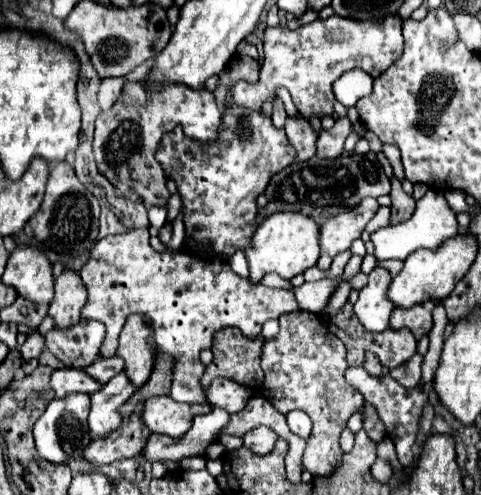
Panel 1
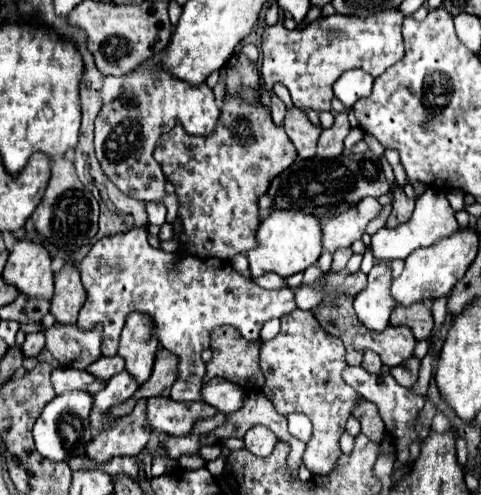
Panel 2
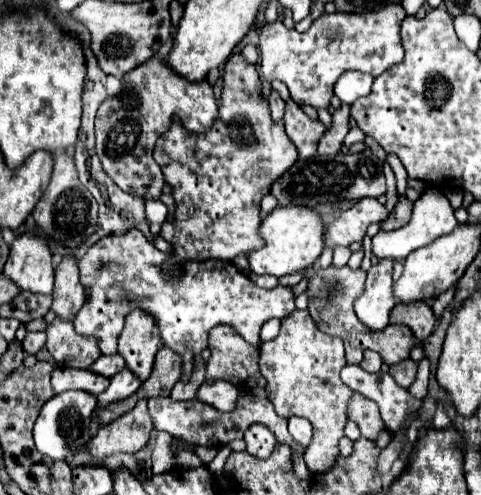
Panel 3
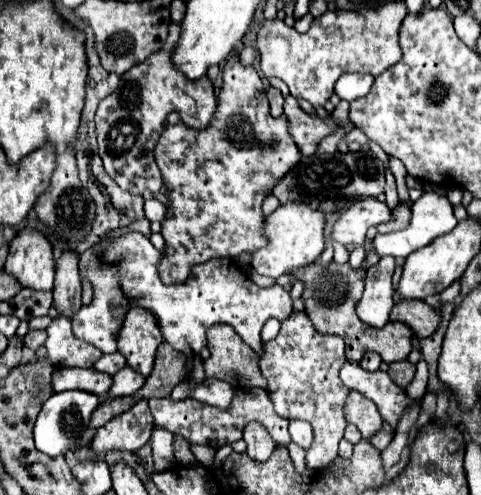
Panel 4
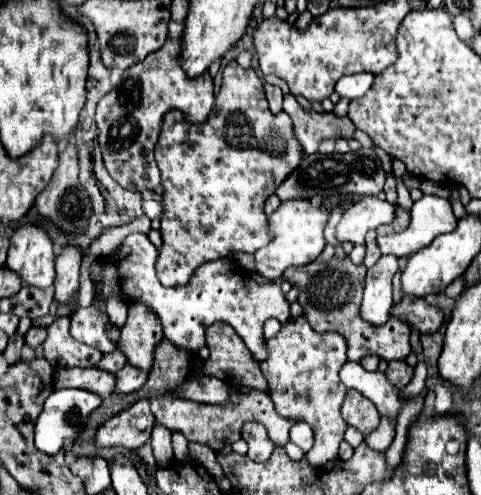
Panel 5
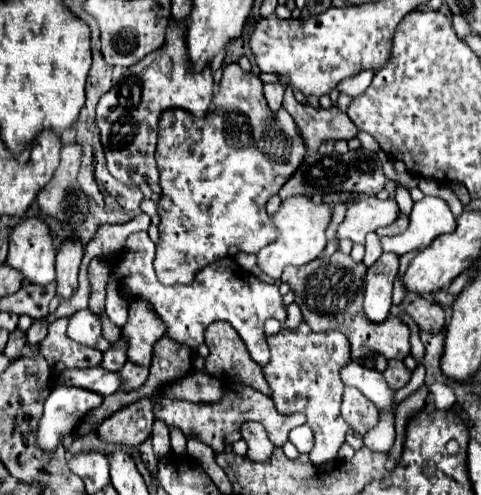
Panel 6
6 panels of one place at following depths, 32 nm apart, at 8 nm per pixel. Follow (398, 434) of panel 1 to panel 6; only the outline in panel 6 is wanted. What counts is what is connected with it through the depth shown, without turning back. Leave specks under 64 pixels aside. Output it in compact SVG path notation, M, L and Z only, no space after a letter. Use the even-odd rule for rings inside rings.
M348 364L342 372L342 382L358 388L366 398L370 398L378 410L396 410L392 404L394 392L384 382L382 374L376 370L368 370L360 364Z

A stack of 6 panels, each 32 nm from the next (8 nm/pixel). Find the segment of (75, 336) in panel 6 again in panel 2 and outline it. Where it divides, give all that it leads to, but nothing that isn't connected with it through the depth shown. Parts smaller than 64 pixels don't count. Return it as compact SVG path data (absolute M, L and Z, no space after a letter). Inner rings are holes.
M132 228L126 234L116 234L116 236L106 236L98 240L86 258L78 266L82 284L88 292L88 300L84 308L80 310L76 326L82 330L92 330L96 324L102 326L102 354L104 356L116 356L116 346L118 346L118 336L122 332L124 320L130 312L138 310L144 314L150 314L156 324L158 340L162 348L170 350L180 358L178 366L178 380L172 386L172 400L178 402L194 402L200 400L200 388L202 388L202 378L204 378L204 362L200 358L200 352L210 346L210 332L218 326L234 326L236 330L242 330L242 336L248 342L260 342L260 328L266 320L270 318L282 318L288 312L296 310L294 302L294 292L290 288L276 288L276 290L266 290L260 288L252 278L240 276L228 260L218 260L218 258L208 258L208 260L198 260L192 256L178 256L178 254L168 254L158 248L152 248L148 242L148 234L144 228Z

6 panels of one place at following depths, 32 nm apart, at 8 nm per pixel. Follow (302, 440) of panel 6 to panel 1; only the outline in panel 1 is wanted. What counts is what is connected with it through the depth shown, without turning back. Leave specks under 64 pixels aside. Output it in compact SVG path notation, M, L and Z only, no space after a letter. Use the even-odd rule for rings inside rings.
M294 410L294 412L290 412L286 418L288 418L288 426L290 426L290 430L292 430L296 436L300 436L300 438L304 438L304 440L310 436L312 422L310 422L310 418L308 418L304 412Z

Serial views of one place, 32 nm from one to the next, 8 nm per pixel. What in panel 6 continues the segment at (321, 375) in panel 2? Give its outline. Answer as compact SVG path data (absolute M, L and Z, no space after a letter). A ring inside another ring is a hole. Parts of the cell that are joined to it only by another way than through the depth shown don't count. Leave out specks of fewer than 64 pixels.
M306 322L298 326L296 332L280 330L266 338L272 358L270 364L264 366L264 376L274 392L272 400L282 414L302 412L308 418L308 426L314 432L314 448L309 458L314 464L324 464L334 460L340 446L344 444L346 432L350 426L340 416L342 402L342 380L340 370L352 362L348 338L342 332L312 332Z

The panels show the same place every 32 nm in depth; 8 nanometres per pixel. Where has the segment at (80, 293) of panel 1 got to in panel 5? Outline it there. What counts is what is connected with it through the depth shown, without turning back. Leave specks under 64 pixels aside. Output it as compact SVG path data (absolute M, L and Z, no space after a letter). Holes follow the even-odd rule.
M78 246L62 248L56 258L56 300L60 304L72 302L78 294L78 268L82 260L82 250Z

